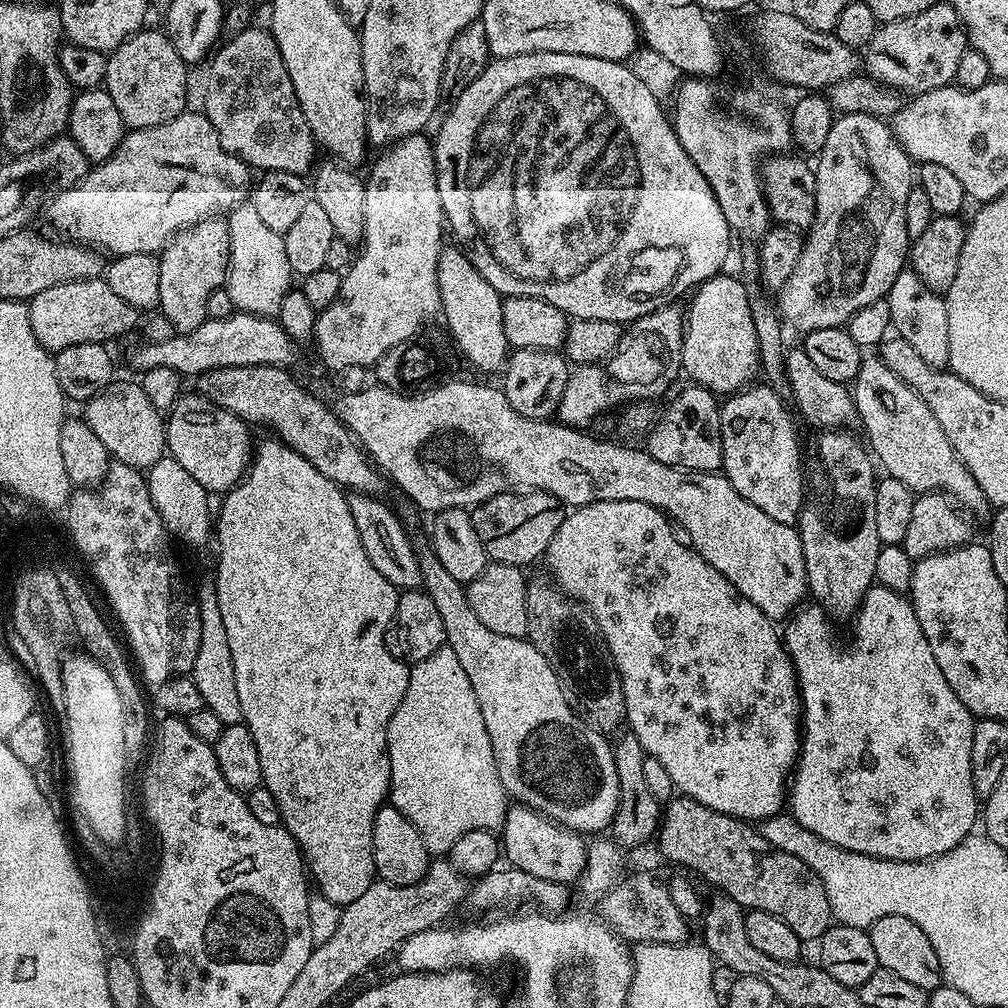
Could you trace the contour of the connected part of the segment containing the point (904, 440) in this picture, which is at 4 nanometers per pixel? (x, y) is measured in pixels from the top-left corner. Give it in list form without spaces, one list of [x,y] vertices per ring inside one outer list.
[[[868,355],[863,357],[850,391],[856,401],[858,424],[860,420],[863,435],[879,467],[887,475],[898,478],[898,482],[911,488],[913,493],[939,490],[969,513],[986,508],[982,486],[974,482],[974,474],[966,470],[954,446],[950,446],[946,434],[942,434],[942,426],[938,426],[938,418],[930,414],[930,406],[926,406],[926,402],[922,402],[922,398],[918,398],[918,394],[914,394],[914,390],[910,390],[910,386],[906,386],[879,355]]]

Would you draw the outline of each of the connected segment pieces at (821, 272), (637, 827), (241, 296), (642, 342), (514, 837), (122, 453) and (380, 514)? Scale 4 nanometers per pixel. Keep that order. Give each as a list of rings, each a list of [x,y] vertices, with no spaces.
[[[840,114],[835,117],[830,126],[830,135],[826,137],[826,146],[818,154],[815,161],[816,170],[816,221],[811,228],[807,229],[804,249],[798,258],[798,266],[794,266],[794,274],[786,282],[786,286],[779,293],[778,312],[787,323],[792,323],[794,327],[801,328],[801,333],[807,334],[814,330],[823,328],[838,328],[847,325],[848,319],[862,306],[870,306],[870,302],[878,302],[885,299],[900,272],[905,271],[906,261],[910,256],[910,241],[906,234],[906,198],[910,198],[910,190],[914,187],[914,161],[906,154],[904,147],[896,141],[896,136],[892,133],[891,127],[881,117],[870,114]]]
[[[624,730],[612,744],[614,770],[618,774],[618,806],[610,825],[611,839],[621,849],[636,848],[648,839],[655,837],[662,819],[662,804],[654,794],[650,794],[650,786],[646,786],[646,774],[642,771],[642,762],[646,755],[642,742],[630,730]]]
[[[245,202],[227,215],[230,230],[230,262],[226,287],[233,309],[255,316],[279,317],[282,298],[293,287],[294,273],[286,258],[286,242],[281,233],[262,223],[258,210]]]
[[[665,306],[633,320],[624,328],[624,337],[615,352],[603,364],[582,364],[569,375],[560,403],[559,423],[584,430],[591,420],[599,418],[600,412],[662,395],[682,372],[685,319],[681,309],[679,312],[676,306]]]
[[[513,803],[504,815],[502,825],[502,856],[511,867],[522,870],[534,878],[542,878],[555,884],[575,885],[584,874],[588,861],[588,844],[579,832],[554,822],[541,812]]]
[[[113,382],[103,388],[94,398],[84,405],[82,418],[94,430],[102,446],[106,446],[113,461],[131,468],[147,470],[166,455],[168,433],[165,417],[146,398],[143,387],[136,384],[119,384]]]
[[[352,492],[348,496],[350,518],[354,518],[354,526],[358,526],[358,538],[362,542],[362,550],[366,550],[366,558],[398,590],[420,588],[420,567],[416,557],[416,546],[413,537],[408,537],[404,524],[392,513],[388,504],[383,504],[383,499],[377,496],[365,496],[362,492]]]

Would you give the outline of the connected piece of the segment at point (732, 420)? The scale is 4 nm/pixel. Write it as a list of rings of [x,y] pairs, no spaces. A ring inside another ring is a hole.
[[[745,386],[741,388],[739,392],[731,393],[731,395],[729,395],[727,399],[725,399],[723,403],[721,403],[720,405],[720,429],[722,430],[722,458],[724,459],[722,465],[722,474],[730,482],[730,486],[734,486],[734,490],[738,490],[738,494],[742,494],[742,498],[746,498],[746,502],[754,502],[754,506],[758,506],[758,510],[762,510],[762,514],[770,514],[770,518],[774,518],[774,522],[782,522],[783,524],[795,525],[797,521],[799,521],[800,511],[804,509],[804,501],[806,499],[806,472],[804,476],[804,464],[802,461],[800,461],[800,440],[798,437],[796,437],[796,424],[794,421],[792,421],[793,413],[790,411],[790,408],[789,408],[790,413],[788,413],[788,408],[786,405],[784,405],[786,404],[785,397],[777,394],[772,389],[772,387],[769,386],[762,386],[762,388],[751,388],[751,387],[752,386]]]

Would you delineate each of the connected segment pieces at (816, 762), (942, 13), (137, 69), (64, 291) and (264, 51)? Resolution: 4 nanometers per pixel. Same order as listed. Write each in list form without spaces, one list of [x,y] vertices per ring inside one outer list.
[[[873,586],[865,594],[863,602],[854,613],[856,625],[852,628],[852,641],[849,642],[848,648],[840,645],[840,640],[832,629],[833,621],[828,613],[819,606],[811,607],[801,607],[782,628],[784,649],[788,651],[788,657],[791,658],[796,671],[802,705],[800,754],[796,757],[794,771],[790,776],[790,791],[786,796],[787,807],[789,809],[792,807],[790,809],[792,819],[806,830],[810,830],[810,834],[814,834],[819,840],[830,842],[842,850],[866,854],[879,860],[897,860],[898,862],[932,860],[935,856],[954,850],[954,846],[958,846],[967,836],[973,835],[975,828],[972,827],[975,824],[977,827],[978,824],[978,797],[972,781],[972,759],[970,758],[974,717],[966,710],[966,706],[962,706],[958,694],[950,690],[950,682],[946,682],[946,674],[938,670],[938,662],[934,662],[934,650],[930,650],[930,642],[926,642],[922,634],[922,626],[918,626],[918,618],[914,614],[911,599],[905,593]]]
[[[937,2],[930,10],[922,10],[922,14],[880,24],[866,49],[866,72],[901,94],[947,88],[955,81],[958,62],[969,48],[968,34],[954,6],[951,2]]]
[[[148,31],[134,33],[114,51],[107,53],[108,65],[102,86],[110,98],[114,98],[114,106],[118,106],[118,114],[122,114],[129,129],[170,122],[170,118],[179,116],[189,107],[189,65],[184,63],[178,50],[174,50],[170,38],[163,31]]]
[[[104,278],[50,286],[50,290],[42,290],[42,294],[28,304],[28,313],[34,338],[38,338],[40,345],[53,354],[66,350],[66,346],[78,346],[82,342],[107,345],[108,340],[116,340],[135,328],[137,331],[142,320],[138,309],[122,302]]]
[[[249,26],[230,39],[209,61],[202,105],[223,149],[260,172],[307,175],[315,165],[318,145],[305,122],[289,71],[271,31]]]

